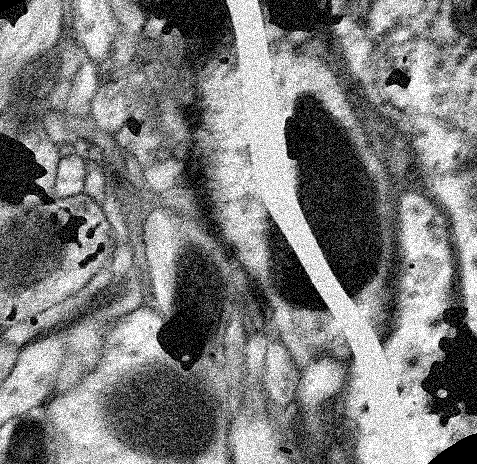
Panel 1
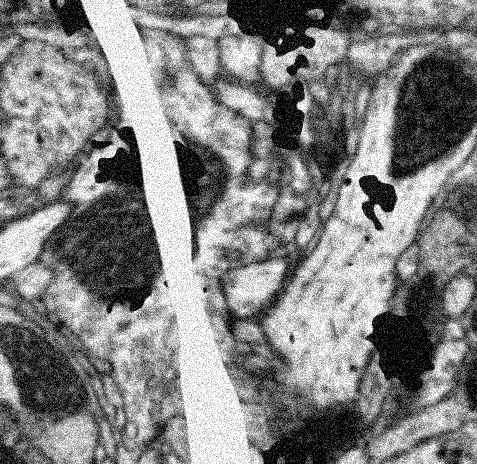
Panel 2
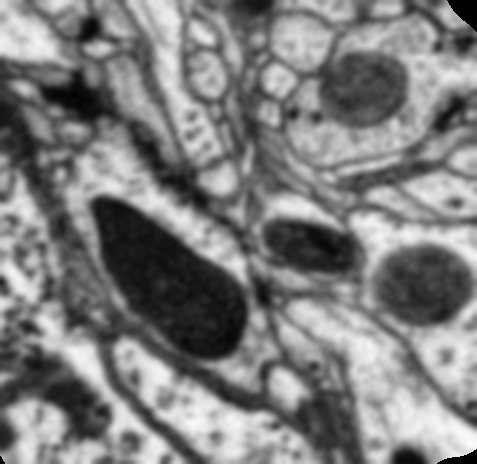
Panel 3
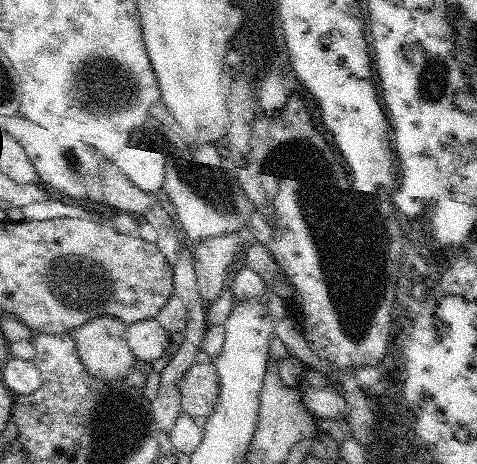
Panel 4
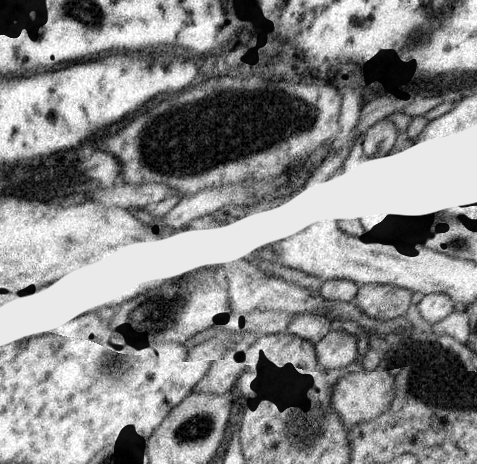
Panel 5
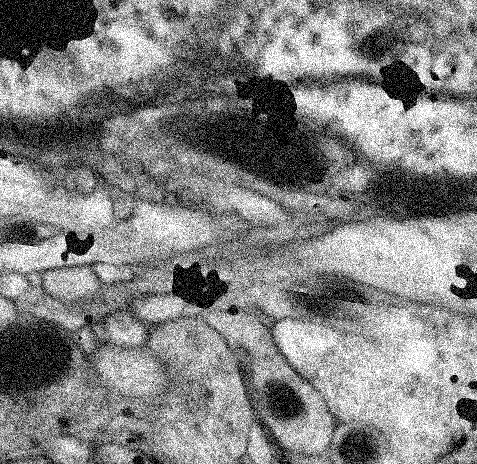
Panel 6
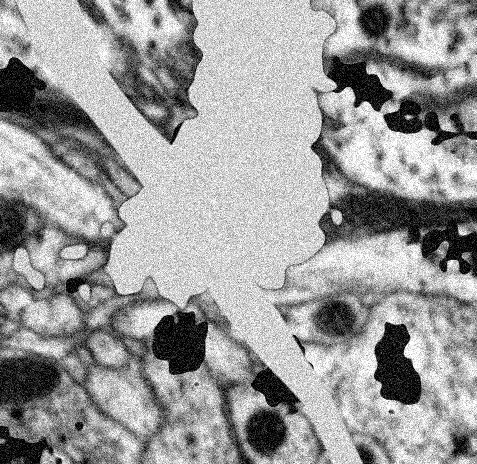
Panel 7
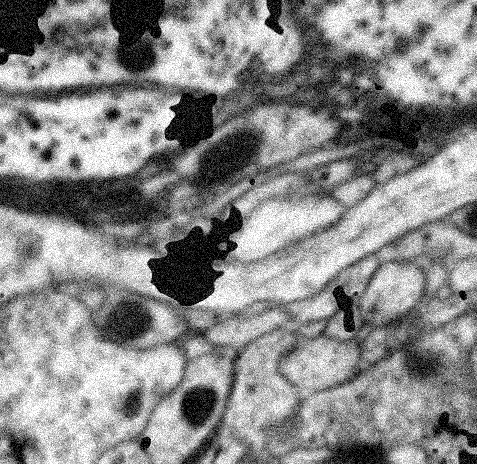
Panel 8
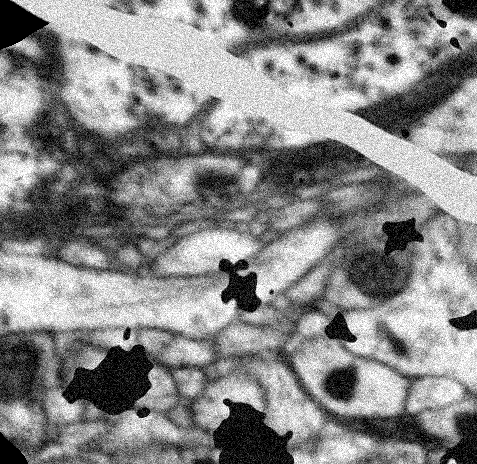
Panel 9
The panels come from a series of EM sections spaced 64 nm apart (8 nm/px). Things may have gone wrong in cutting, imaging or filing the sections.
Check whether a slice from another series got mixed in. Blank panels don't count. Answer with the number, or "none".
2

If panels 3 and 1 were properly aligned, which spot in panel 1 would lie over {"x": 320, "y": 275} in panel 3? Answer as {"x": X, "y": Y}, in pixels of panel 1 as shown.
{"x": 219, "y": 338}

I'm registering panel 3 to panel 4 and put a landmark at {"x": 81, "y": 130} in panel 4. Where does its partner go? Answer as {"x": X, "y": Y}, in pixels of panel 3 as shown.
{"x": 415, "y": 240}

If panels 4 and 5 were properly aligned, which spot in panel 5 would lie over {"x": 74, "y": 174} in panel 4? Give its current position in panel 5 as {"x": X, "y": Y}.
{"x": 198, "y": 430}

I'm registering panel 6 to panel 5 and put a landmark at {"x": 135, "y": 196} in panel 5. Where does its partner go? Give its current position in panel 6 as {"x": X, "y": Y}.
{"x": 335, "y": 208}

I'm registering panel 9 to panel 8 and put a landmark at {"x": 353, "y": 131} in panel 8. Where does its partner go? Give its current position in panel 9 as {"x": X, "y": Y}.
{"x": 87, "y": 206}

